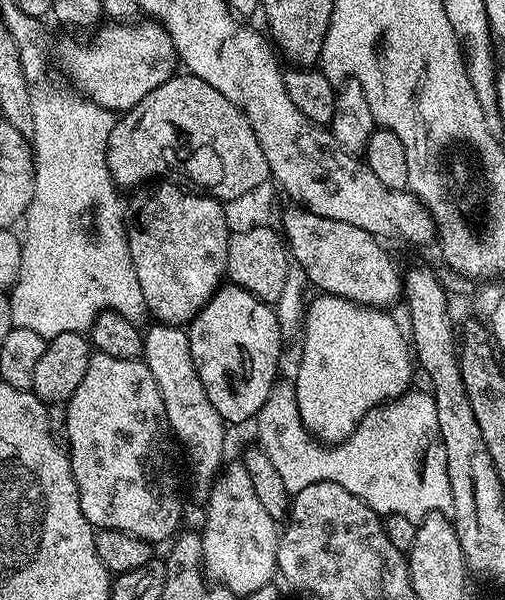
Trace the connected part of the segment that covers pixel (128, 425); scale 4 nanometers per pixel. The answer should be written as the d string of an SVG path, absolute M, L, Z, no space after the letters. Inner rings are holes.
M108 353L91 354L84 381L80 381L76 393L72 393L66 403L65 442L70 443L70 472L76 481L80 509L94 528L132 533L152 545L159 545L165 544L183 526L182 471L178 468L180 451L170 430L164 397L160 397L160 385L156 385L152 369L148 369L141 358L121 359L108 357Z

